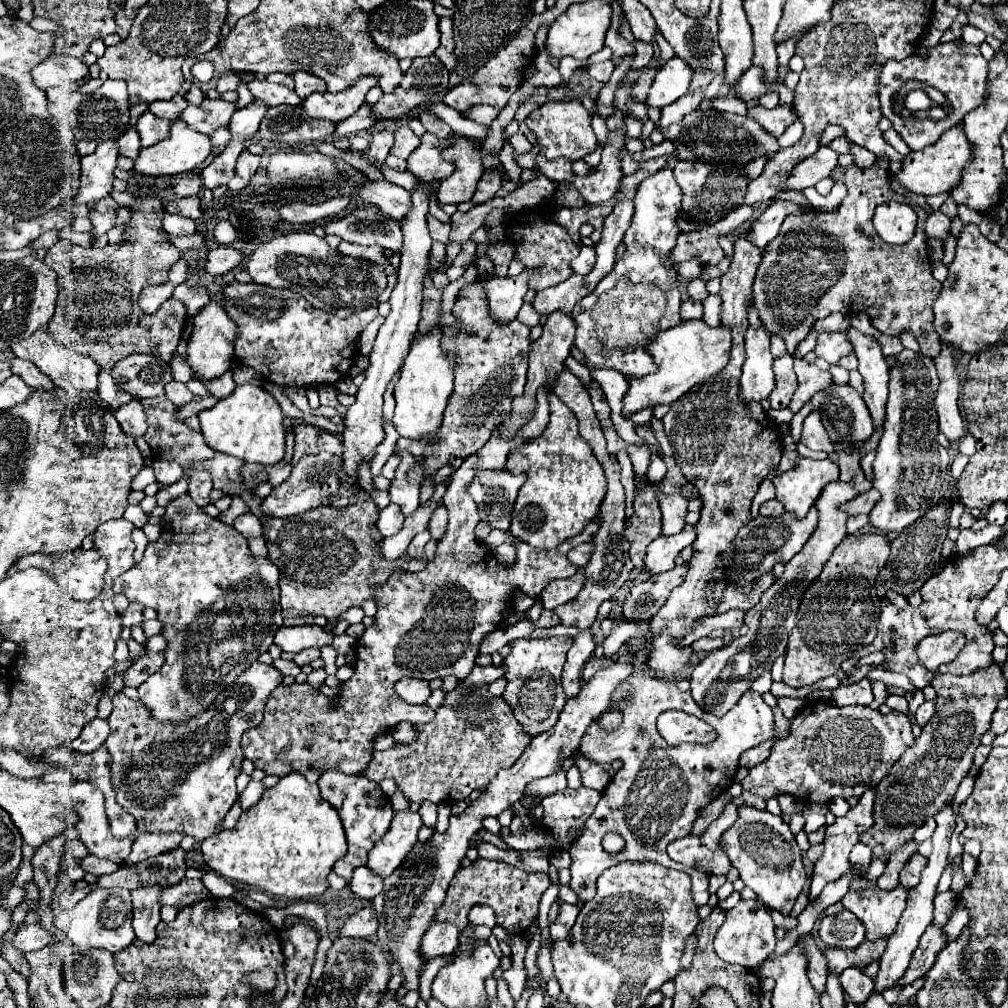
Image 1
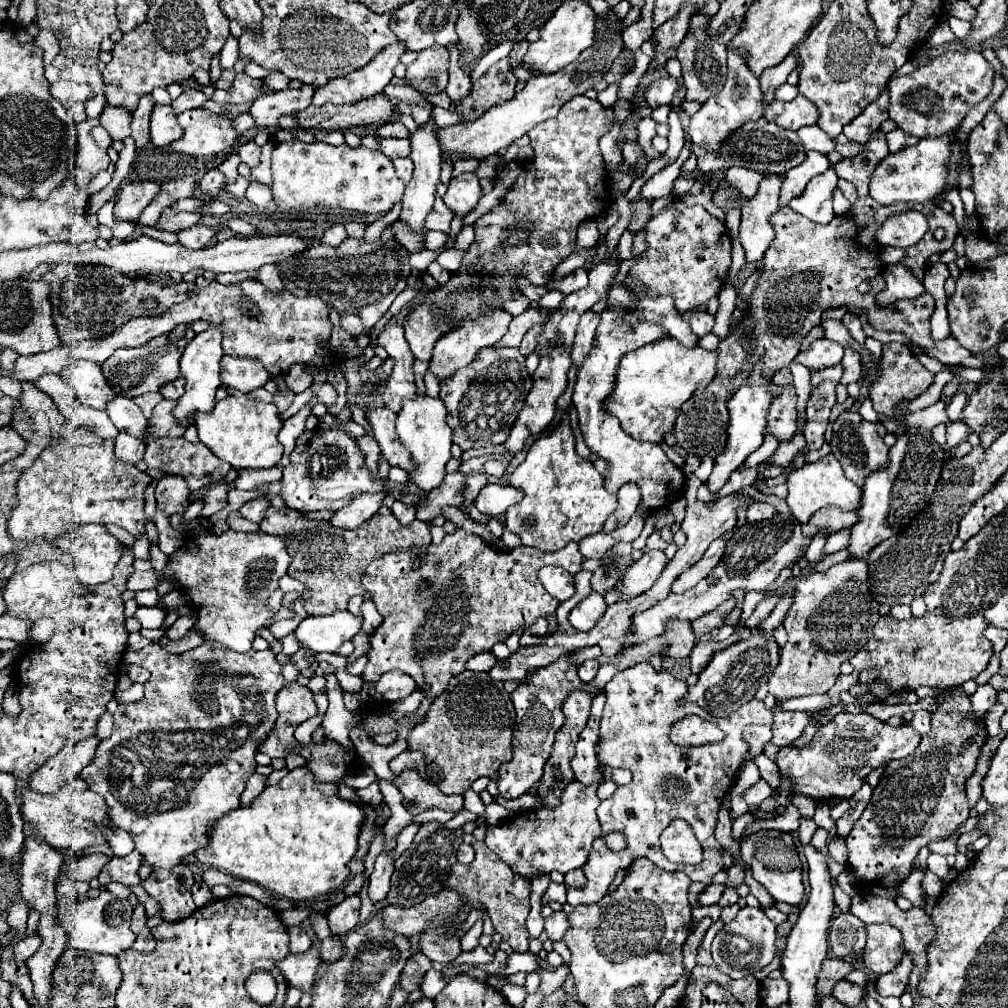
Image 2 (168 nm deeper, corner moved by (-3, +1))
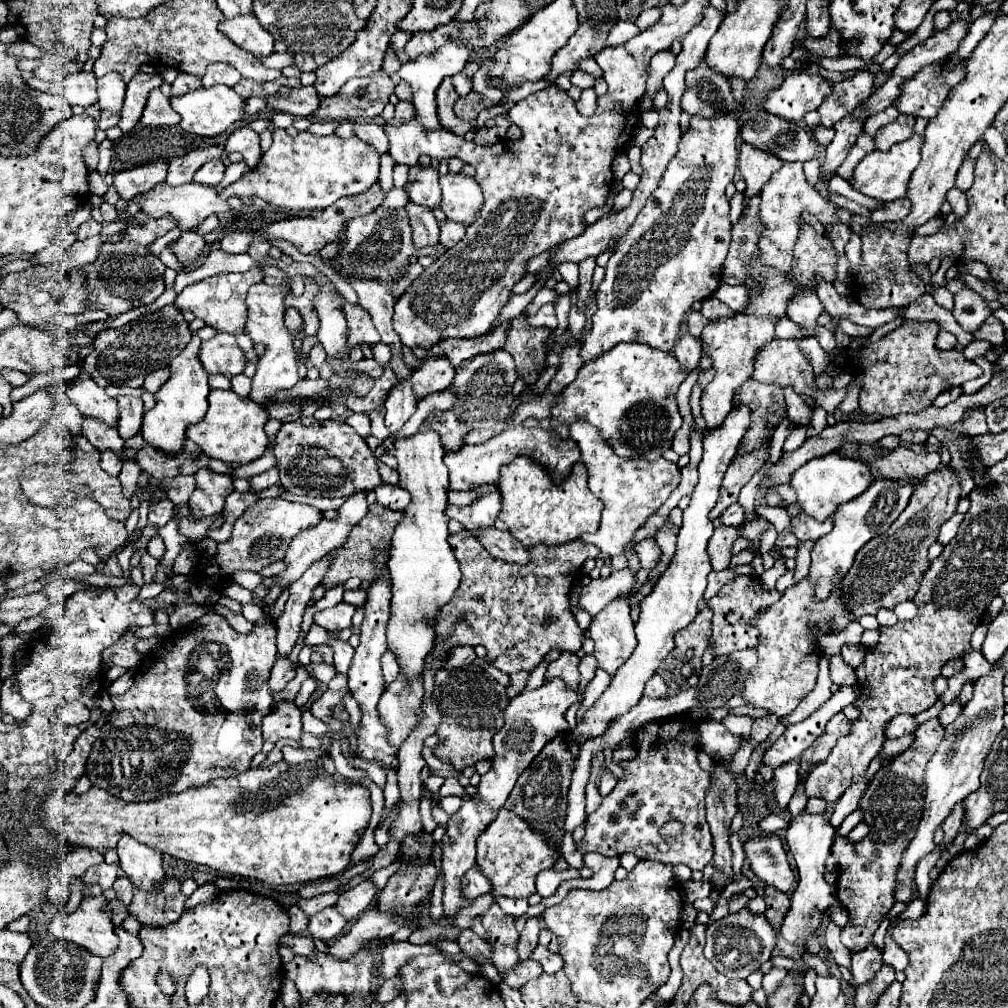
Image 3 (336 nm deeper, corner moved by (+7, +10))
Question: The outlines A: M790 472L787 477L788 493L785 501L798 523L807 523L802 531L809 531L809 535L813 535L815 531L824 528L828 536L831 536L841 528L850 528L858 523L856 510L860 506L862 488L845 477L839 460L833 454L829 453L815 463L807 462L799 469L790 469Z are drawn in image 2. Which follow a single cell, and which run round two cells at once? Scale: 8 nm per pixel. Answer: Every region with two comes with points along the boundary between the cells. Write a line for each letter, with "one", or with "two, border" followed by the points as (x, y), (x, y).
A: two, border (855, 510), (845, 511), (831, 504), (819, 508), (808, 519), (807, 523)

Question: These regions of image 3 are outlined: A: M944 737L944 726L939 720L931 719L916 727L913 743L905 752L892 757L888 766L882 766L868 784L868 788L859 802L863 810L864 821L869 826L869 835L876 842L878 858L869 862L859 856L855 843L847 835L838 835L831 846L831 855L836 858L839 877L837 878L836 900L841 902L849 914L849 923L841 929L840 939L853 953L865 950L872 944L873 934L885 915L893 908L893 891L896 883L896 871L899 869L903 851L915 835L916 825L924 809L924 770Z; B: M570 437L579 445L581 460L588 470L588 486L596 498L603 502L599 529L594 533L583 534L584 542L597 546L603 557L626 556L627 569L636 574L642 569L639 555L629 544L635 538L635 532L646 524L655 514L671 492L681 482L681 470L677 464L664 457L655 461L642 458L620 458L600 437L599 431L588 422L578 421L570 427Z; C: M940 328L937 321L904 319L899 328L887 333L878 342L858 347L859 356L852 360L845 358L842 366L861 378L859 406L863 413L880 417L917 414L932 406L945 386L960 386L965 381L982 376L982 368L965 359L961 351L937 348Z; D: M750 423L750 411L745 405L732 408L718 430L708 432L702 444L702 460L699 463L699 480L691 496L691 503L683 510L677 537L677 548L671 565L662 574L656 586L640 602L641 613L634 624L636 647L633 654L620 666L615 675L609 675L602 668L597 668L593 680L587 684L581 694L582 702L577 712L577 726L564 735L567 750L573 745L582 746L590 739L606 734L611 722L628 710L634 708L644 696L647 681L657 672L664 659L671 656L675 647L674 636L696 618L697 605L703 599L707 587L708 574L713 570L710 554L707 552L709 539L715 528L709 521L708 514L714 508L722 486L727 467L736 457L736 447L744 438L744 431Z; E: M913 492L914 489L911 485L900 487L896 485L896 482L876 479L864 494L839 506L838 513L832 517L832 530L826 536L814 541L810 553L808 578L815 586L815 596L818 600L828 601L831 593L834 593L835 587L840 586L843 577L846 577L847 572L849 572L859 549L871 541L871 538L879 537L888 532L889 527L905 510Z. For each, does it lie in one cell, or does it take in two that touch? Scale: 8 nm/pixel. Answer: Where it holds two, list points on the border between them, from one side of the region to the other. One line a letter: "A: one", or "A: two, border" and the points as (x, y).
A: one
B: one
C: one
D: two, border (612, 675), (608, 685), (595, 701), (578, 716)
E: one

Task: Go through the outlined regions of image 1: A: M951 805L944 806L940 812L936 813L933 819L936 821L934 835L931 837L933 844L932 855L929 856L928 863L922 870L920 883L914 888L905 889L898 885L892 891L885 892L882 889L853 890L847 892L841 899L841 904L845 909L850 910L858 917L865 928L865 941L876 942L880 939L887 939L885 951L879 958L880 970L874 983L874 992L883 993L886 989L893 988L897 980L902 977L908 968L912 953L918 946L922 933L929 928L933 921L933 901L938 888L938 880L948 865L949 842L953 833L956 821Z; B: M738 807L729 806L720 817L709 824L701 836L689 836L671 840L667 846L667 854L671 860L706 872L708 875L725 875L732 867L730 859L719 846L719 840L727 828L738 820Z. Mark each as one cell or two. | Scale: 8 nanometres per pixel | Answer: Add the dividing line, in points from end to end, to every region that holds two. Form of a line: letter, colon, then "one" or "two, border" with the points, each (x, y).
A: two, border (909, 889), (906, 904), (899, 920), (894, 930), (886, 938)
B: one

